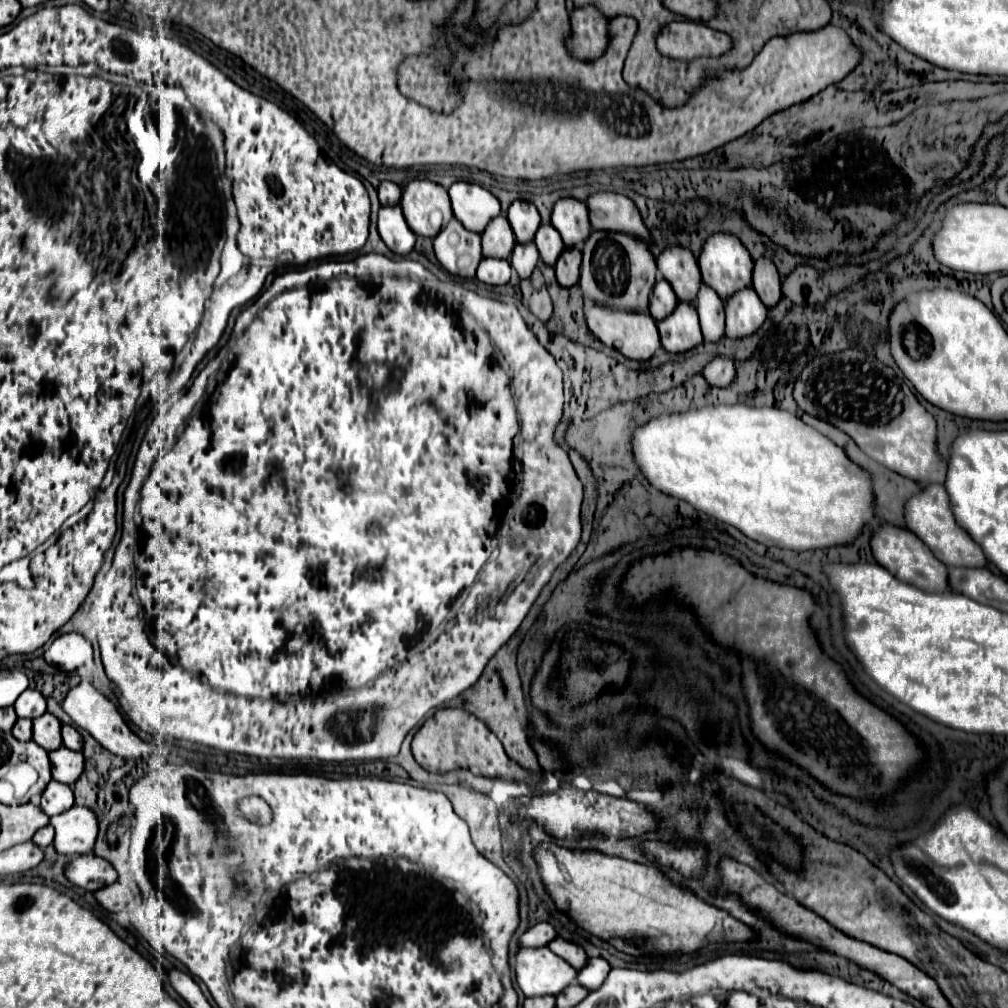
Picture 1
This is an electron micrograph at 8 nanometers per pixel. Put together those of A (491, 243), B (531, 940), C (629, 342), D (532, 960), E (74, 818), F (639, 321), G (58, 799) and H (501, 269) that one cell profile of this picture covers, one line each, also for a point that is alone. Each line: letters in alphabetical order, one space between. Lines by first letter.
A
B
C F
D
E
G
H

